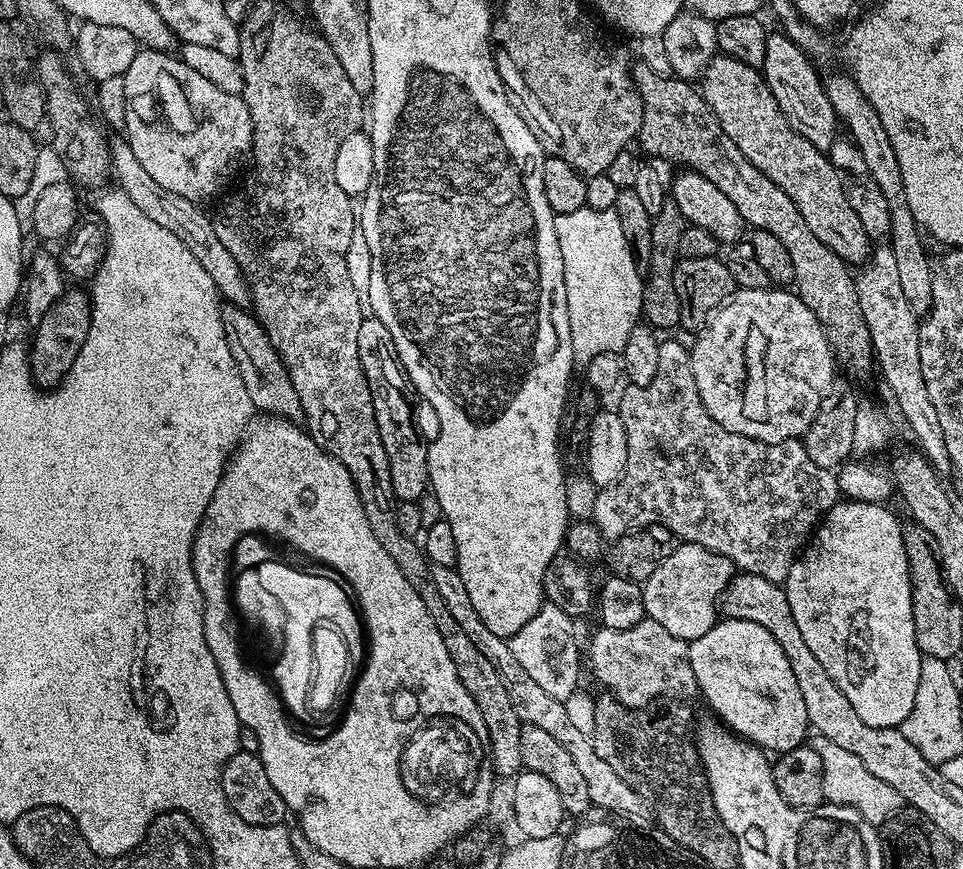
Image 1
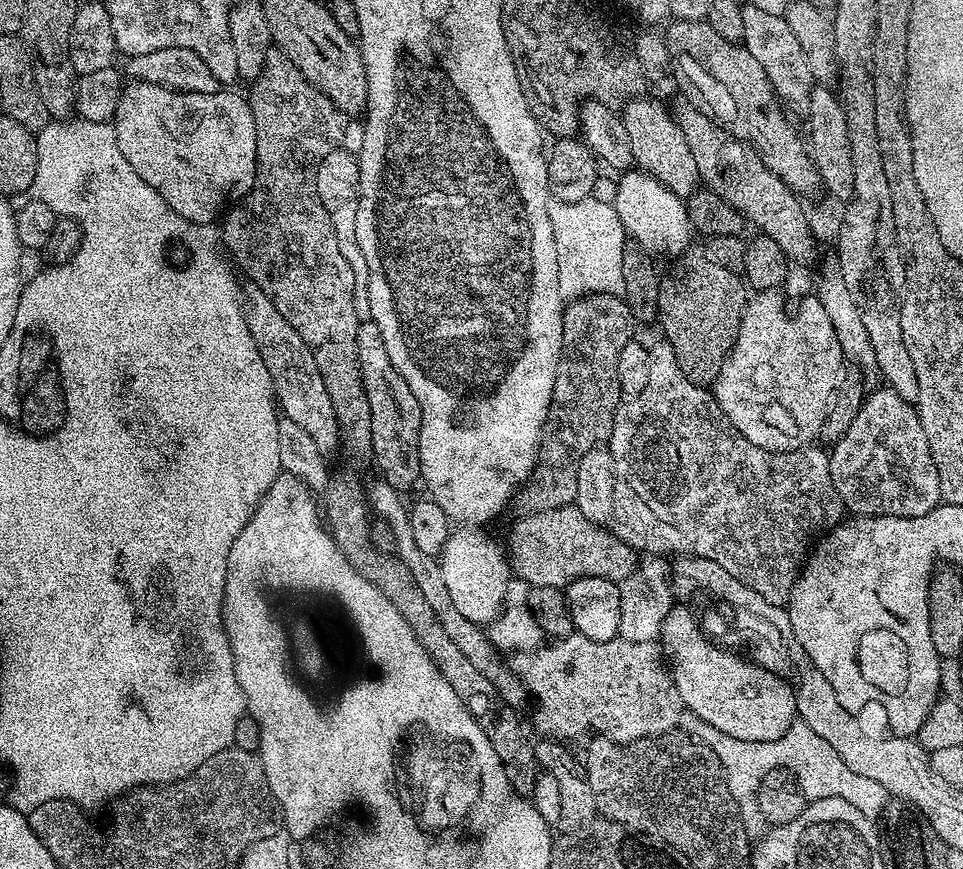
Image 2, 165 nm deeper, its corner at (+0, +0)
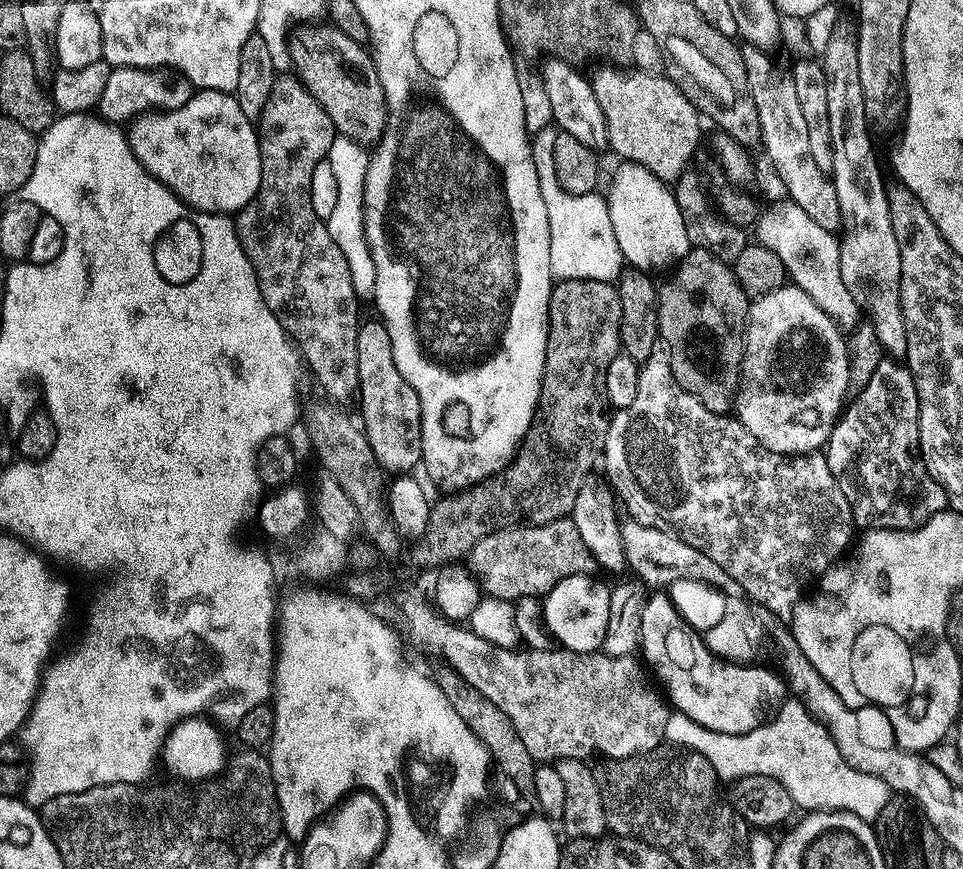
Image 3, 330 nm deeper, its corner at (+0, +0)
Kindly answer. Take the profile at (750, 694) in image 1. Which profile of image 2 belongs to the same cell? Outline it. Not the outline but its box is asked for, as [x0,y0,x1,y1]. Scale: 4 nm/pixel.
[659,606,797,742]

